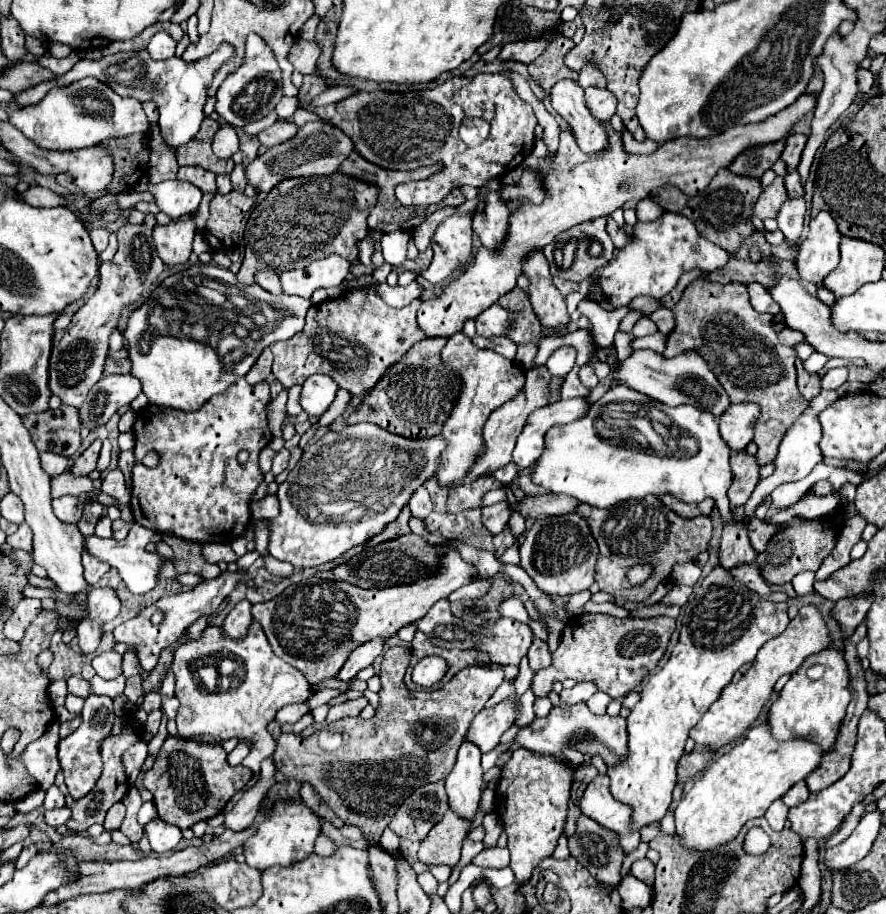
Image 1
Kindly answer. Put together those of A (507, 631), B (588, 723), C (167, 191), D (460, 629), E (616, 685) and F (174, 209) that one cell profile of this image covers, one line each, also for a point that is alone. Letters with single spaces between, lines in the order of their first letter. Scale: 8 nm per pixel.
A D
B
C F
E

